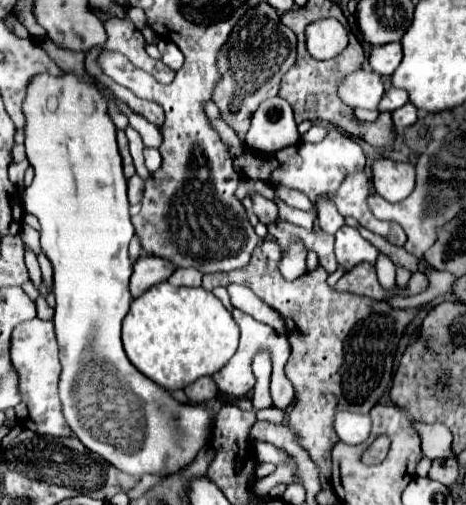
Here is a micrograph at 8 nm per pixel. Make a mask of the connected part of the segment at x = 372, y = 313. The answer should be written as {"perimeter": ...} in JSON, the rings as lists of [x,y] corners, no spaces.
{"perimeter":[[[266,239],[252,253],[248,267],[242,267],[242,271],[204,275],[202,287],[212,291],[214,287],[226,287],[228,283],[246,285],[282,315],[286,337],[292,347],[286,375],[296,389],[296,403],[288,411],[288,425],[300,435],[300,443],[320,467],[322,489],[330,489],[330,451],[338,443],[334,415],[346,409],[368,413],[376,405],[390,383],[396,345],[416,311],[398,311],[382,301],[352,293],[336,293],[328,287],[328,273],[322,267],[300,275],[296,281],[286,281],[278,271],[280,257],[278,243]]]}

